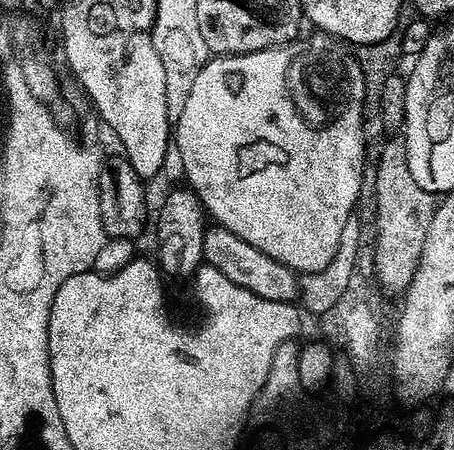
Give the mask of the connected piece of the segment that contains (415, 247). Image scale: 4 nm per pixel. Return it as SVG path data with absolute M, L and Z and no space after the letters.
M389 137L375 160L377 160L376 210L374 209L377 236L373 256L375 279L381 291L403 292L408 289L416 271L416 262L420 258L422 244L426 240L426 228L430 228L430 220L434 216L438 202L434 195L426 192L426 188L421 188L414 180L410 164L406 160L406 144L403 137Z

